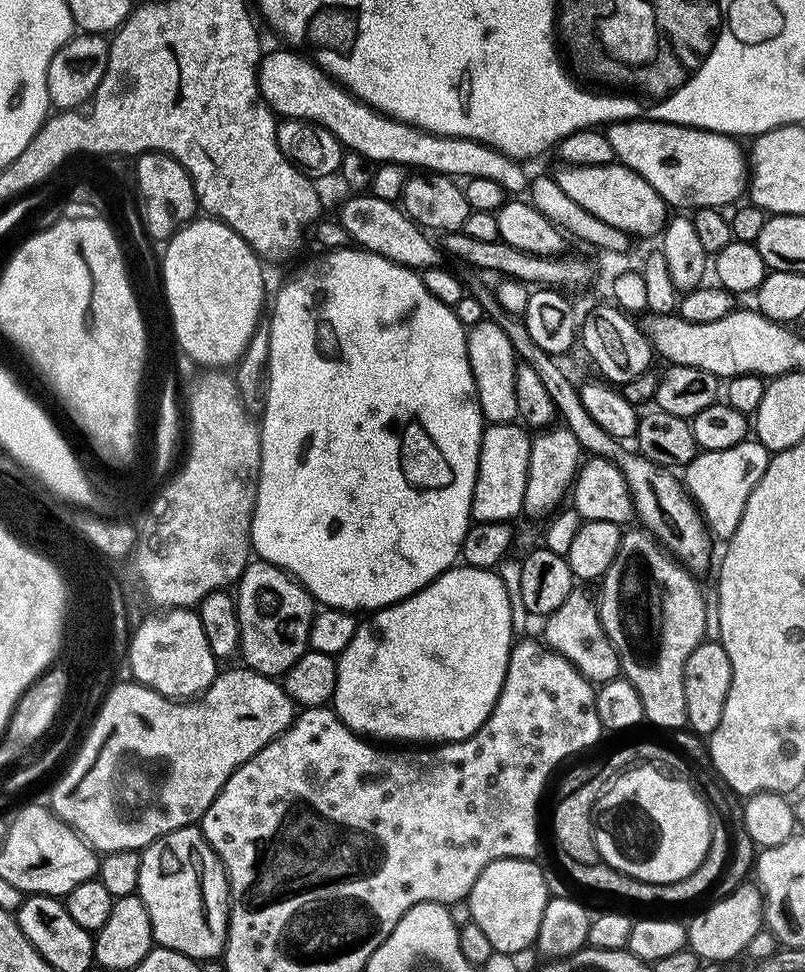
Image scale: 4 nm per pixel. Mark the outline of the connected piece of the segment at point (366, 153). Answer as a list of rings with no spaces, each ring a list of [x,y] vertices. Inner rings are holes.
[[[279,46],[273,52],[265,51],[256,71],[260,96],[277,117],[285,120],[308,120],[324,127],[347,151],[356,151],[373,165],[400,164],[407,170],[437,172],[443,176],[461,178],[490,178],[498,182],[505,193],[520,194],[529,187],[530,176],[524,173],[525,165],[490,146],[470,138],[436,136],[413,124],[395,120],[364,104],[353,96],[344,85],[322,71],[315,59],[308,60],[299,51],[288,46]]]

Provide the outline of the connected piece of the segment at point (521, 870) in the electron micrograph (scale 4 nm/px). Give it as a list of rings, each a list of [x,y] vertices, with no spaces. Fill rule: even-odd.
[[[499,860],[490,862],[478,882],[474,882],[468,895],[466,907],[471,923],[482,926],[490,946],[497,952],[520,954],[523,948],[532,948],[536,942],[538,926],[542,926],[542,910],[546,910],[550,899],[548,880],[542,869],[531,860]]]

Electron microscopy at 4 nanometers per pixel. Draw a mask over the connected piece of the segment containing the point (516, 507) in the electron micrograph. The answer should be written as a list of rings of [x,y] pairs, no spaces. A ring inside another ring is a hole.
[[[519,423],[491,424],[484,430],[476,485],[472,495],[472,518],[476,522],[515,521],[516,515],[524,512],[526,478],[530,466],[532,436],[527,427]]]

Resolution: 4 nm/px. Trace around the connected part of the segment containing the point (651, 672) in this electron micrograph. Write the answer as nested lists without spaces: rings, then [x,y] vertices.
[[[640,526],[633,532],[625,531],[620,538],[618,554],[599,581],[598,607],[604,633],[614,646],[620,659],[623,679],[634,686],[638,698],[642,698],[644,719],[656,728],[684,728],[688,722],[686,714],[686,658],[694,654],[700,644],[705,643],[704,627],[710,624],[710,608],[704,605],[704,592],[697,578],[667,550],[650,532]]]

